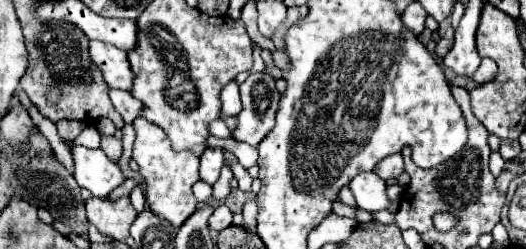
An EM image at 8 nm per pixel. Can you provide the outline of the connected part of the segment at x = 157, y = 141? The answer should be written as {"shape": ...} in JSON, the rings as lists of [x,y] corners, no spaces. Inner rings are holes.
{"shape":[[[137,117],[133,123],[137,131],[137,139],[133,145],[133,159],[139,165],[139,175],[145,181],[145,207],[157,217],[167,219],[175,227],[181,227],[185,219],[197,209],[197,201],[193,197],[191,187],[201,179],[199,177],[199,157],[189,151],[175,153],[169,145],[169,137],[157,125],[151,125],[145,117]]]}

